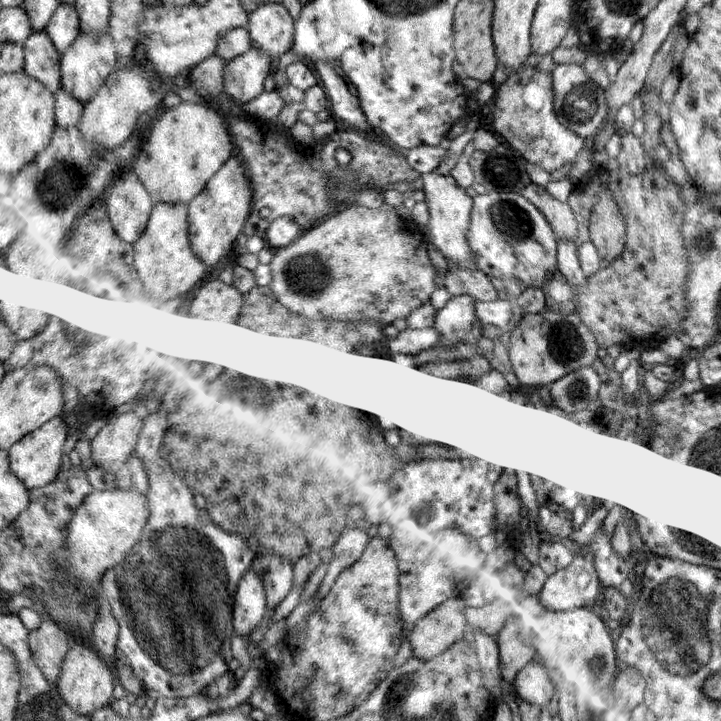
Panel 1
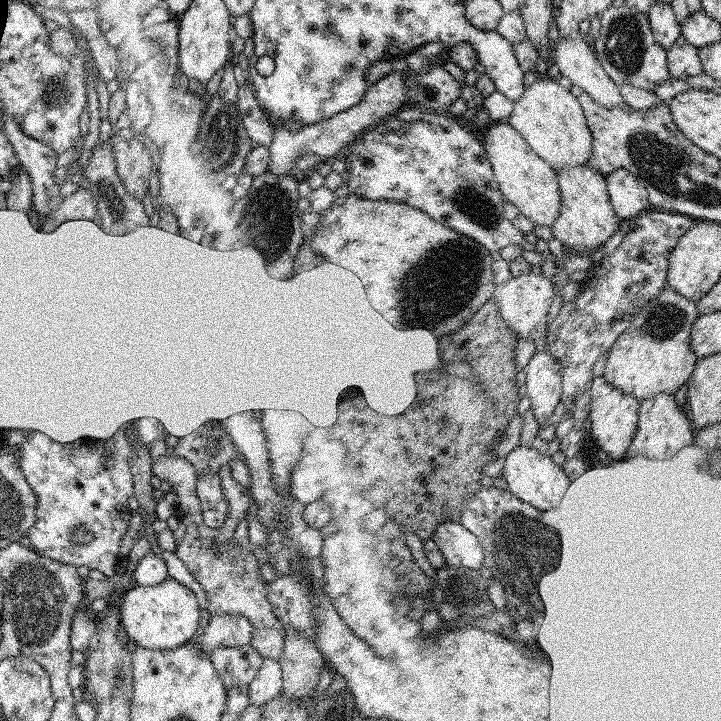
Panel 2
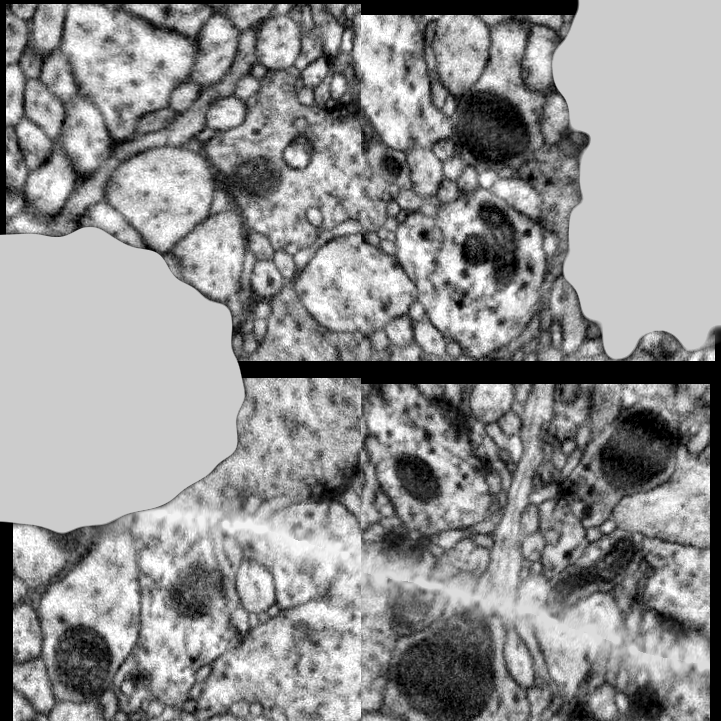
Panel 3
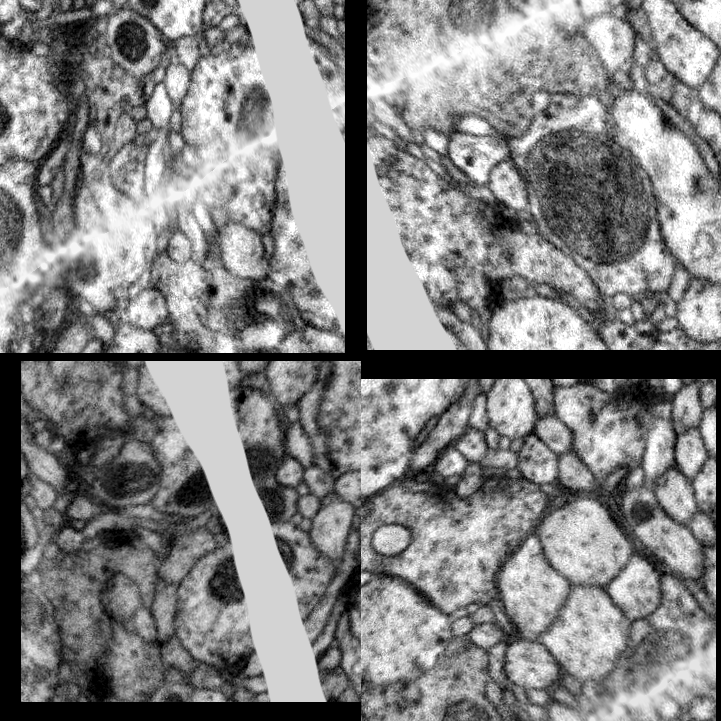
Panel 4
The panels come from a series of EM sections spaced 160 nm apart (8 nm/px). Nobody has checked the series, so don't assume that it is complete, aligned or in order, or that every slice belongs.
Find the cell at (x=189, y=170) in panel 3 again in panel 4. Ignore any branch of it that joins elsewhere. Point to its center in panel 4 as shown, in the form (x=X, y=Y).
(x=582, y=542)

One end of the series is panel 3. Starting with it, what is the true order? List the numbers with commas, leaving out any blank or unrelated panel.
3, 4, 1, 2

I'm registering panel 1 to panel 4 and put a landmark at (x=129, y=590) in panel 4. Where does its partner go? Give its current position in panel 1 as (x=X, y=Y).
(x=598, y=235)

